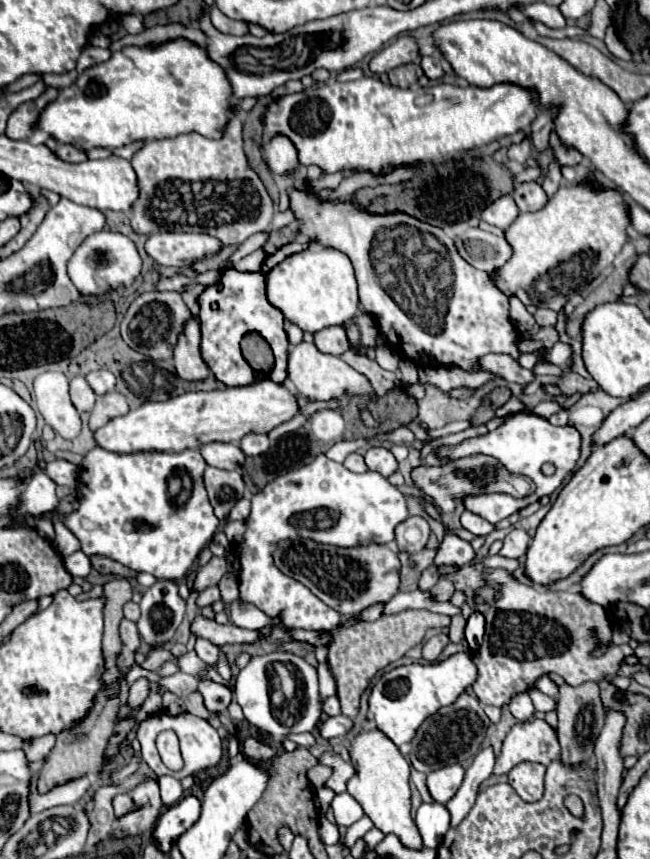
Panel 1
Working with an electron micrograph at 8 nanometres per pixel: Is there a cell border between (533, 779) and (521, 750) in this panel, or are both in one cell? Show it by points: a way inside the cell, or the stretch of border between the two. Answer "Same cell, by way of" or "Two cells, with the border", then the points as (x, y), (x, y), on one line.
Two cells, with the border (506, 777), (508, 773), (515, 766), (517, 766), (517, 764), (520, 764), (521, 762), (536, 762), (539, 764), (544, 764), (546, 767)

